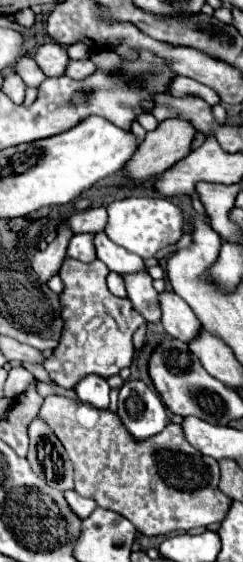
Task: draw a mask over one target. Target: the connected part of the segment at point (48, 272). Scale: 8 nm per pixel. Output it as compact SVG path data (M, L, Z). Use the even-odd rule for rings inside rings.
M61 228L57 238L47 246L47 250L37 252L31 260L31 266L35 270L35 274L41 278L41 282L49 282L51 276L55 276L65 260L65 248L71 240L73 232L69 228Z

